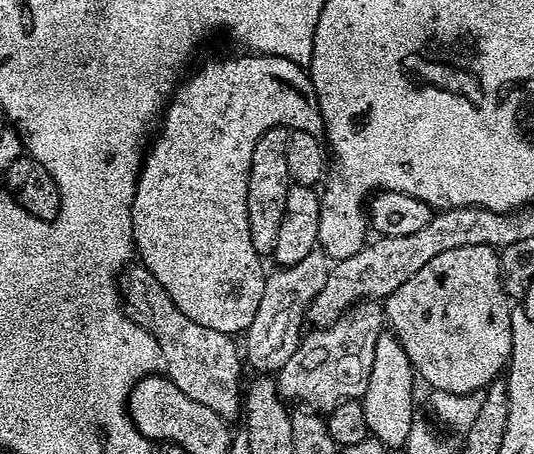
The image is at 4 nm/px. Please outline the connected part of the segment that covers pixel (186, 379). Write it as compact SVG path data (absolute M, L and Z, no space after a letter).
M127 266L117 276L116 282L120 292L122 310L132 321L136 321L136 325L140 325L140 329L144 329L154 338L156 345L160 345L162 367L166 378L174 382L176 389L180 389L180 393L192 397L192 401L200 401L200 405L208 405L208 409L212 409L212 413L216 413L220 418L227 421L234 421L236 417L238 419L240 415L240 388L243 386L242 367L244 371L244 359L240 354L239 344L237 347L234 344L237 342L231 336L216 333L216 329L207 329L204 325L196 325L196 321L184 317L184 313L180 313L180 309L176 309L172 297L168 297L168 293L164 293L160 281L156 281L156 277L152 277L152 273L147 267Z

